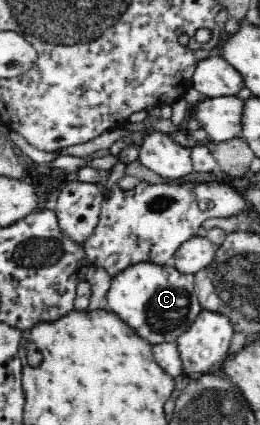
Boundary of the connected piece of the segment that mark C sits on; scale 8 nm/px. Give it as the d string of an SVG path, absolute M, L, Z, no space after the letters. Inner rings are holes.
M140 263L116 276L107 293L107 301L113 312L131 326L138 336L153 345L174 343L204 310L196 293L195 280L194 274L182 273L172 264L158 267L150 263Z

